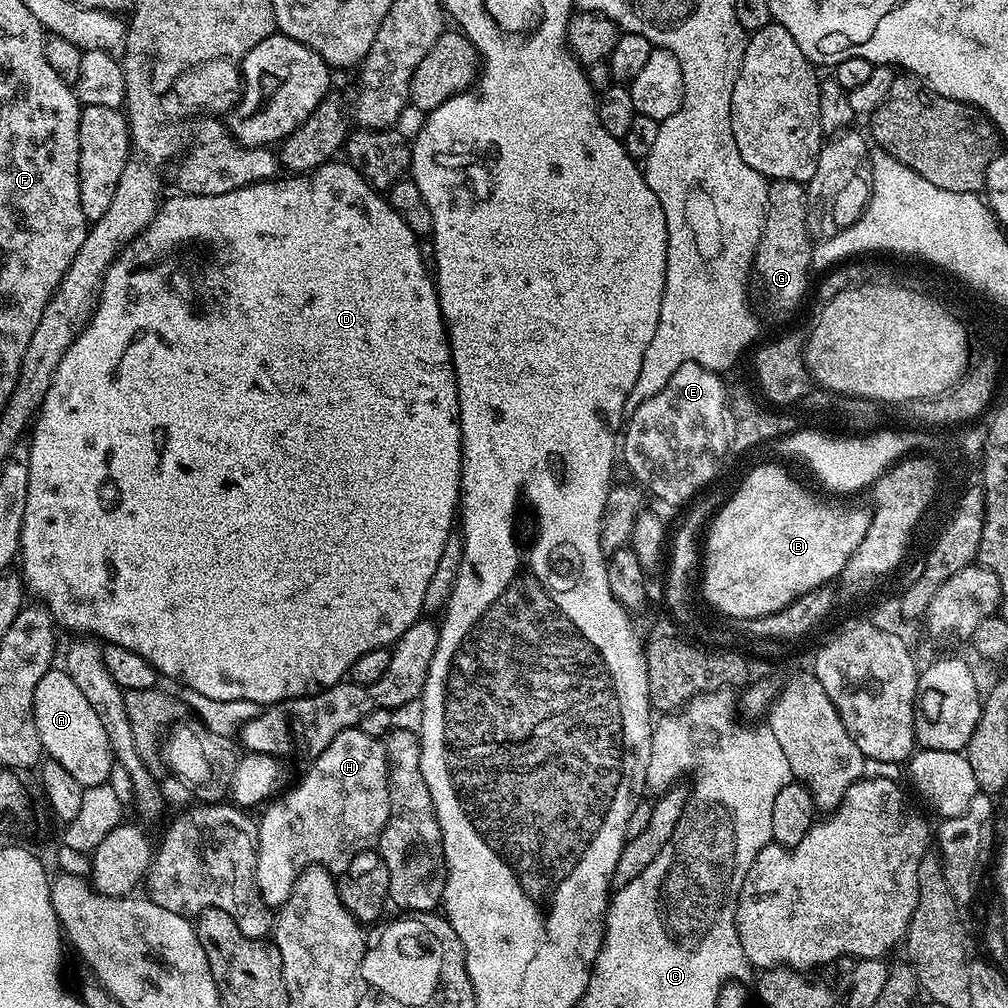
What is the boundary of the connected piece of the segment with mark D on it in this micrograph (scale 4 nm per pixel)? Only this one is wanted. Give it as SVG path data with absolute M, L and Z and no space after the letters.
M329 162L307 174L292 174L284 178L288 180L280 179L248 184L244 188L230 190L230 194L175 194L169 200L167 197L156 211L155 218L132 243L120 251L116 261L108 267L92 316L89 317L87 326L76 335L66 354L62 354L62 360L58 362L58 370L54 374L54 382L50 382L50 390L46 390L46 398L41 402L30 428L30 482L18 553L18 568L20 564L19 571L22 573L25 589L31 595L32 592L36 595L33 597L43 603L61 629L69 628L72 634L87 634L101 642L126 646L126 650L142 654L142 658L146 658L146 662L150 662L150 666L154 666L161 677L169 676L185 689L206 692L210 698L216 699L252 700L261 706L281 704L283 700L321 692L341 683L347 677L350 666L354 666L354 662L358 662L362 654L395 644L398 637L410 630L414 621L421 619L426 586L430 586L430 577L438 567L438 558L442 558L442 550L446 550L446 538L454 532L464 457L458 386L456 371L450 362L448 330L444 326L444 315L440 313L436 282L429 265L428 268L424 265L424 256L420 253L421 241L416 232L406 226L399 212L395 212L387 199L365 180L359 167L347 162Z

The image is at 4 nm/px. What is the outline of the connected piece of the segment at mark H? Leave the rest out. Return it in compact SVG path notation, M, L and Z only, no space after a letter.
M360 727L347 728L342 730L342 734L338 734L334 738L334 742L330 742L330 746L326 746L326 750L322 750L322 754L318 754L311 761L312 764L308 768L308 773L285 794L281 800L273 799L267 805L261 816L258 816L256 825L256 881L258 882L258 890L262 894L262 898L270 906L279 906L286 902L286 898L290 894L290 890L294 886L298 873L309 867L319 866L327 868L333 874L343 873L350 861L352 861L359 852L367 852L379 841L382 830L386 826L388 817L390 816L390 798L388 797L388 750L383 739L371 736L363 732Z

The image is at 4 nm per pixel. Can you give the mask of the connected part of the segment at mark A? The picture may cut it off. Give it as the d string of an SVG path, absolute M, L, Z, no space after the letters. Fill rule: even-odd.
M51 668L42 676L35 687L34 714L41 749L49 759L60 762L84 788L107 783L114 757L106 730L64 669Z

